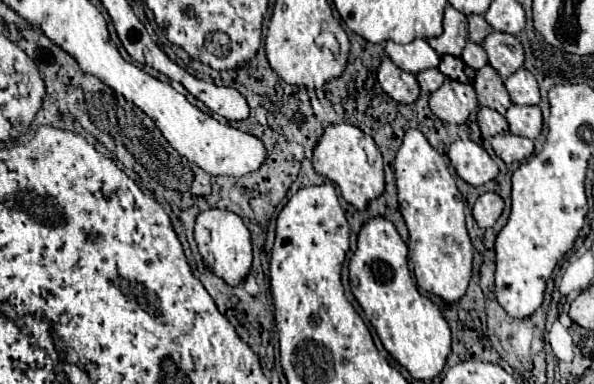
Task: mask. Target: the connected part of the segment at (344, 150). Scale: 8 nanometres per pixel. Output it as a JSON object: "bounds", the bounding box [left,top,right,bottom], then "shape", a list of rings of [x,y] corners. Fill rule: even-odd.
{"bounds":[312,123,386,211],"shape":[[[348,123],[328,125],[324,129],[324,135],[318,141],[318,145],[314,149],[314,157],[312,157],[316,173],[330,179],[334,185],[338,185],[342,197],[356,211],[364,211],[372,199],[376,199],[384,193],[384,187],[386,187],[380,151],[376,149],[376,161],[374,163],[368,161],[368,153],[362,145],[362,139],[364,139],[364,133],[354,125],[348,125]]]}

